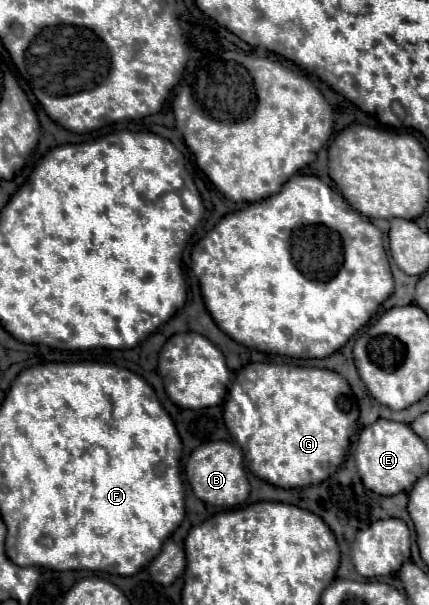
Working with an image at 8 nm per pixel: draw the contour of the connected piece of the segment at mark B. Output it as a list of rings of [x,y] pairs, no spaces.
[[[210,441],[194,449],[186,463],[186,477],[194,495],[210,505],[234,507],[244,503],[250,493],[250,485],[242,465],[242,449],[230,441]]]

